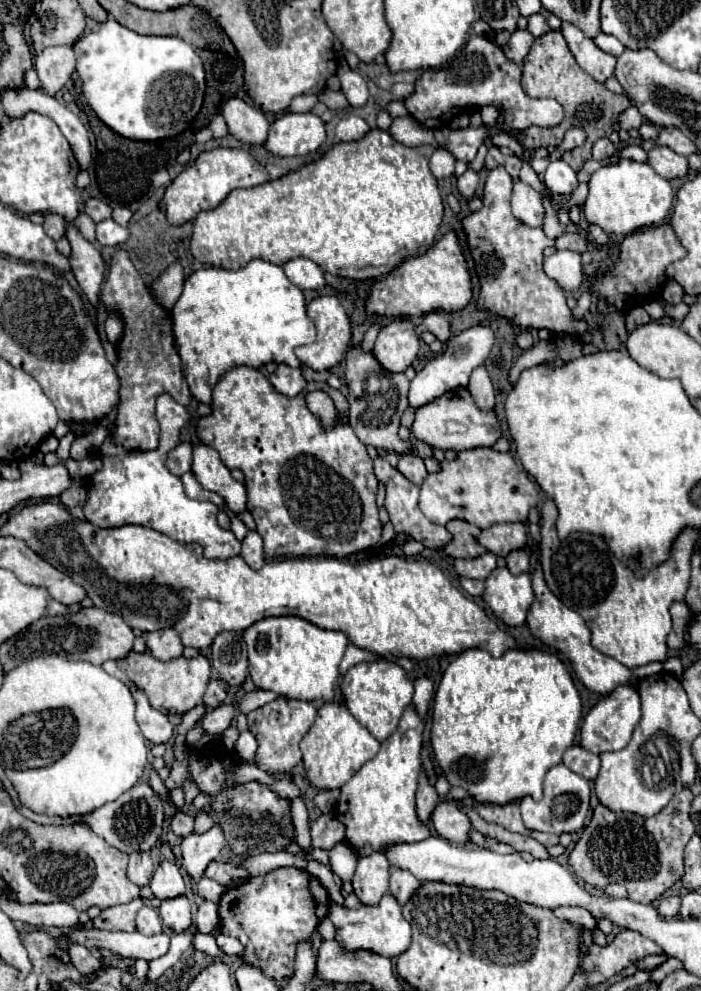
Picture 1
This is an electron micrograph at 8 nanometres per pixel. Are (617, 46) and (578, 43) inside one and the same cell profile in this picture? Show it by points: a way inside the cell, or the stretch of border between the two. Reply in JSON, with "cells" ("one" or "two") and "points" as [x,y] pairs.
{"cells":"two","points":[[593,40],[601,51],[605,51],[605,53],[614,55],[617,58]]}

